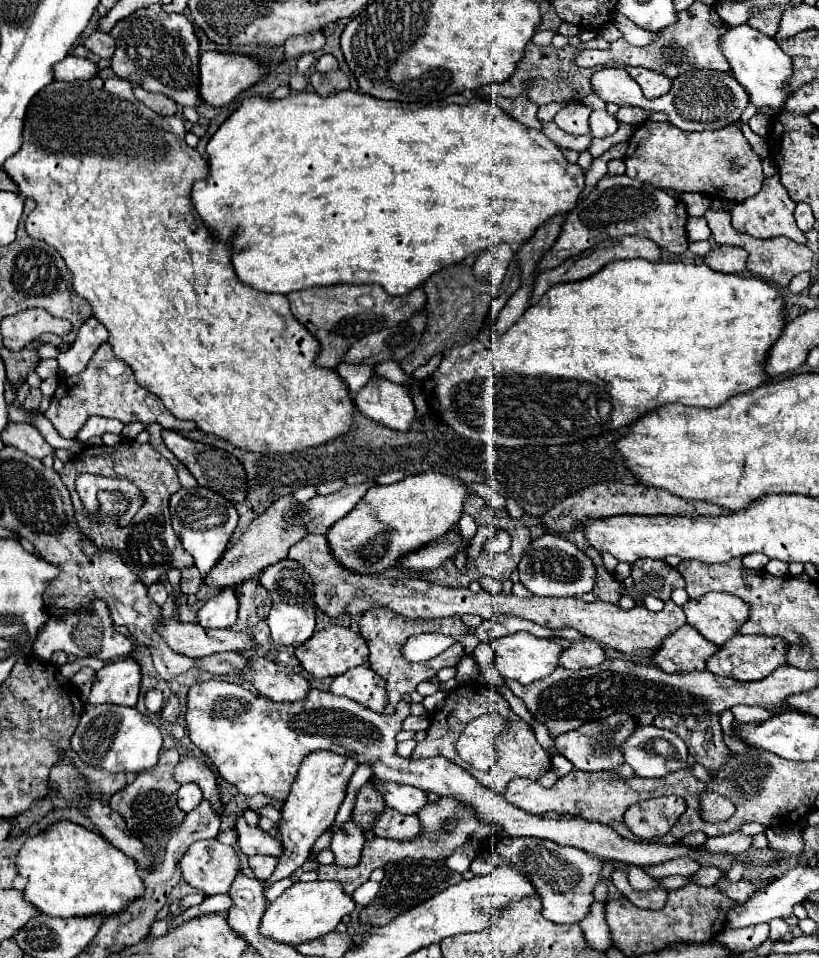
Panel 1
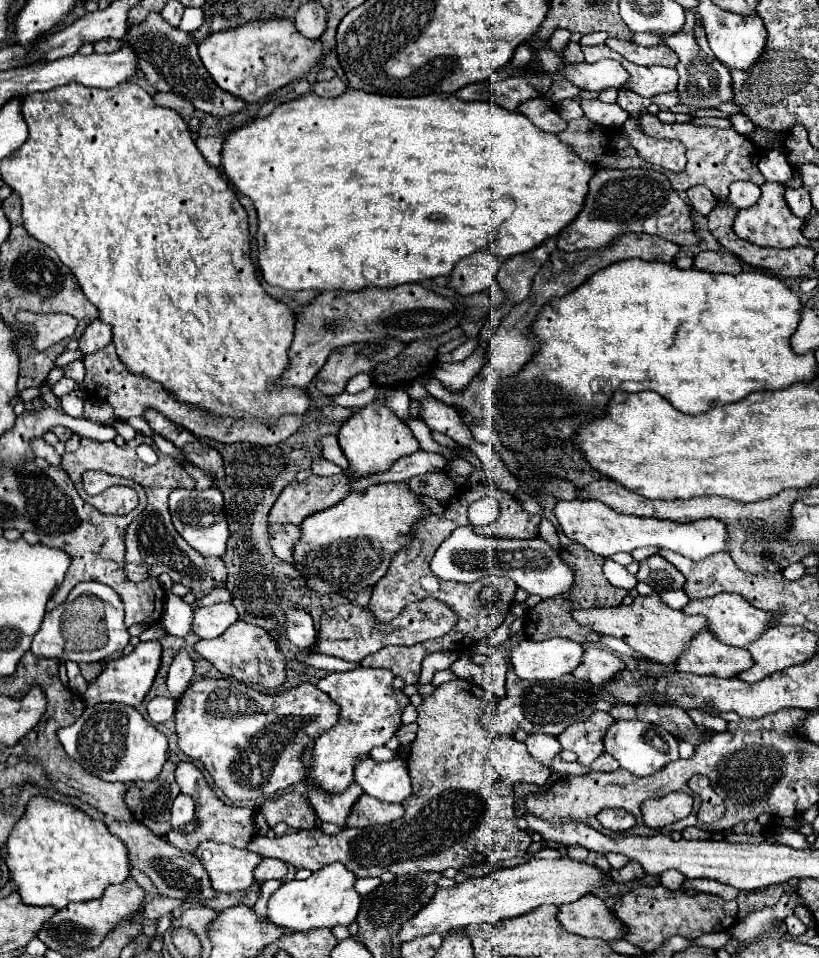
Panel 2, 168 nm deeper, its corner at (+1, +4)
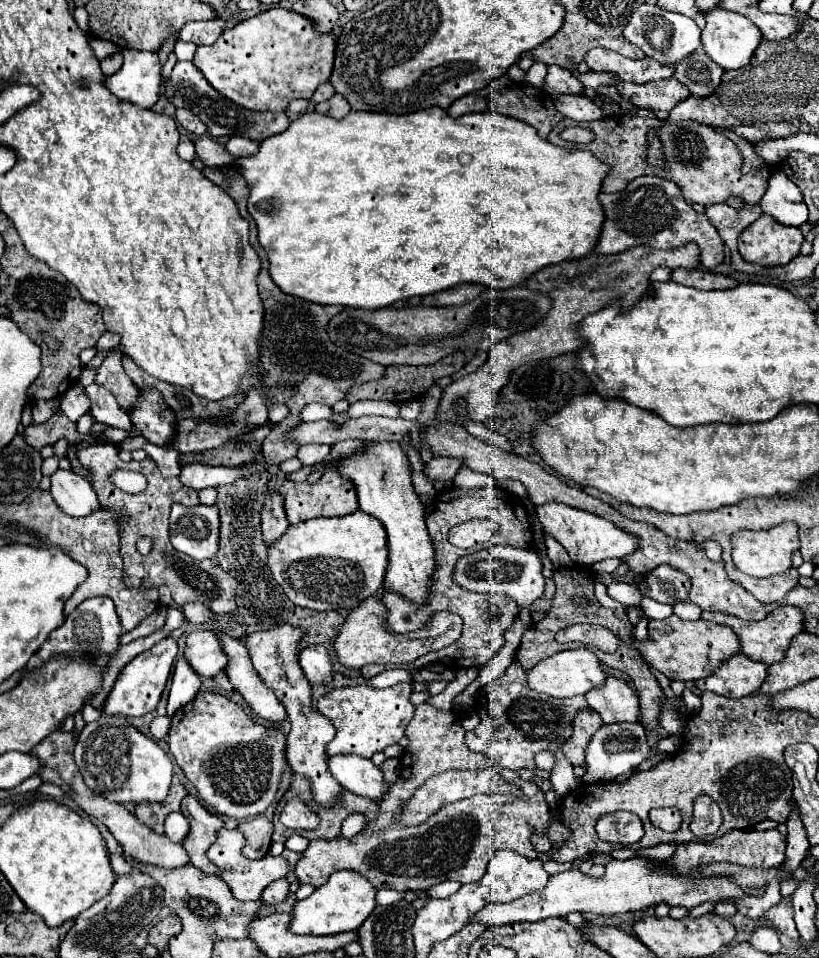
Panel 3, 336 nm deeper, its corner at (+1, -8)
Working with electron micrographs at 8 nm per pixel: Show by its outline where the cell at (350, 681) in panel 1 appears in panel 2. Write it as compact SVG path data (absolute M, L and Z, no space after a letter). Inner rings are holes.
M358 668L352 672L332 672L318 682L318 688L326 692L338 706L338 722L324 732L314 744L312 776L326 792L344 792L354 780L354 760L366 756L374 746L384 746L400 726L400 716L410 704L410 698L400 692L400 706L392 686L394 674L384 668Z

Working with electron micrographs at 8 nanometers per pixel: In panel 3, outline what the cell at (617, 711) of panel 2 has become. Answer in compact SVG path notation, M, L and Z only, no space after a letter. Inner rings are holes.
M608 674L602 688L586 692L586 700L602 716L604 724L638 720L638 696L624 678Z

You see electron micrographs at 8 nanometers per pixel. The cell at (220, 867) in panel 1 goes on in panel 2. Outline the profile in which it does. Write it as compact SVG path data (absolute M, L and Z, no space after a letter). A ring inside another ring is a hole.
M202 842L194 854L202 860L218 892L246 892L254 884L254 868L262 862L260 854L254 854L250 850L240 850L230 844L220 844L220 842Z

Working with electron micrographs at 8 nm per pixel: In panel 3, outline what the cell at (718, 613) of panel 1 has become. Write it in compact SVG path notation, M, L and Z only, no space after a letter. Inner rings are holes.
M782 606L758 622L748 622L748 620L742 620L742 618L724 614L724 612L702 612L702 620L712 620L712 622L726 624L728 628L732 628L740 640L742 654L750 656L752 660L766 662L766 664L782 660L782 656L786 654L786 648L790 646L792 636L802 632L802 610L796 606Z

